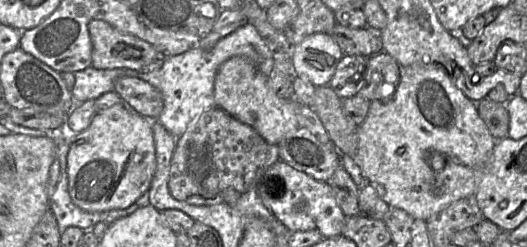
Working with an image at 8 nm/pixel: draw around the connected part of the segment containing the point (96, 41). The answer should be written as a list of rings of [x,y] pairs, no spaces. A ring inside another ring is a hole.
[[[103,20],[88,24],[92,43],[91,66],[96,69],[130,69],[141,72],[144,66],[161,56],[150,43],[122,33]]]

